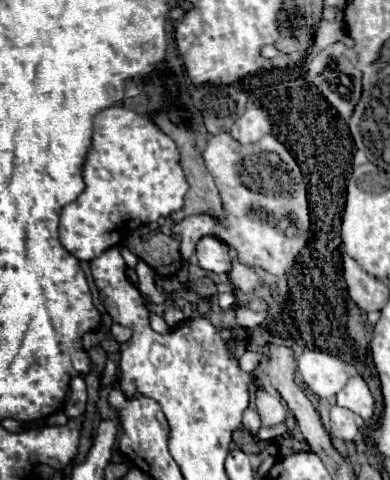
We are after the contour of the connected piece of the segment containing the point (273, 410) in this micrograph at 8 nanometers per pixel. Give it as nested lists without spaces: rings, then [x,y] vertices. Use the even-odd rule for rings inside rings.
[[[256,388],[256,410],[260,414],[262,426],[272,428],[286,418],[286,408],[280,398],[268,394],[264,388]]]

